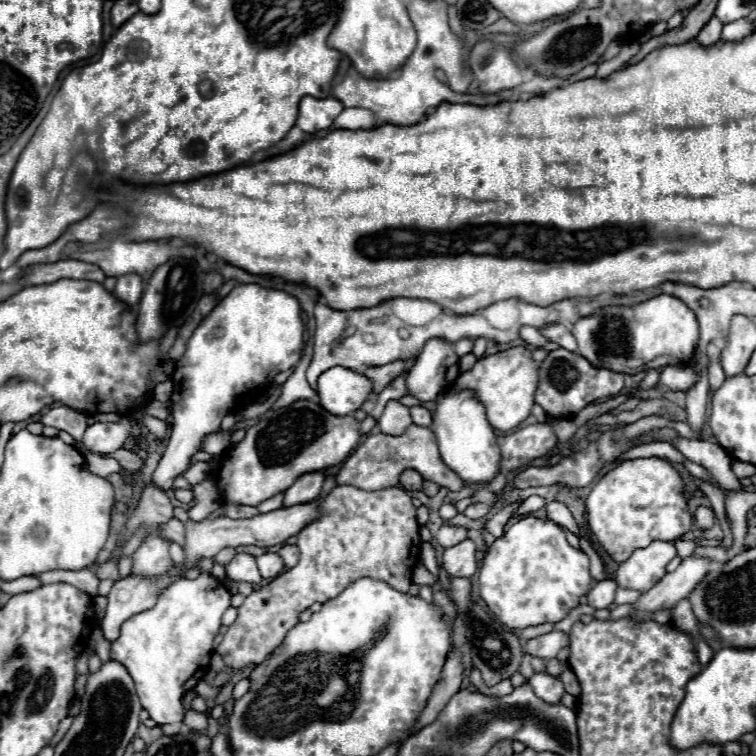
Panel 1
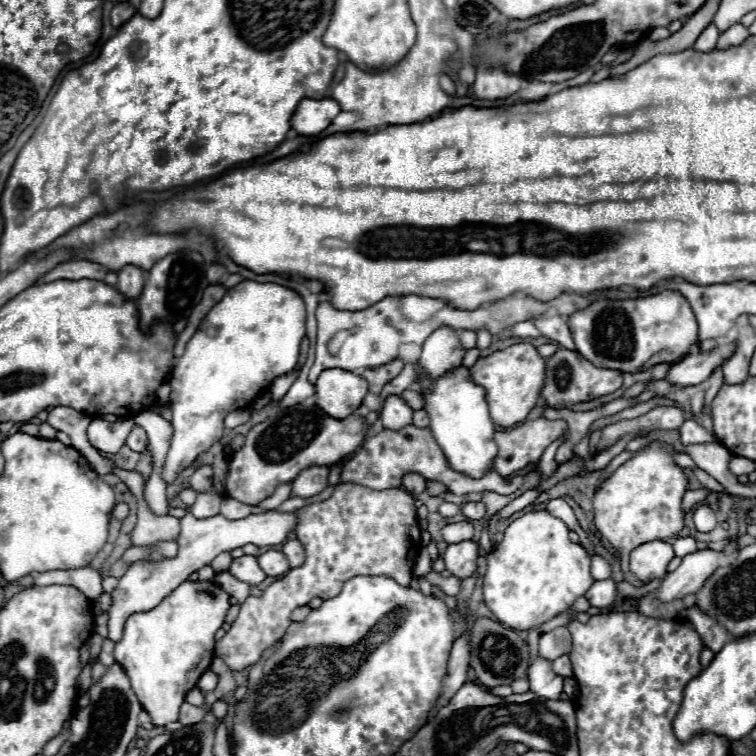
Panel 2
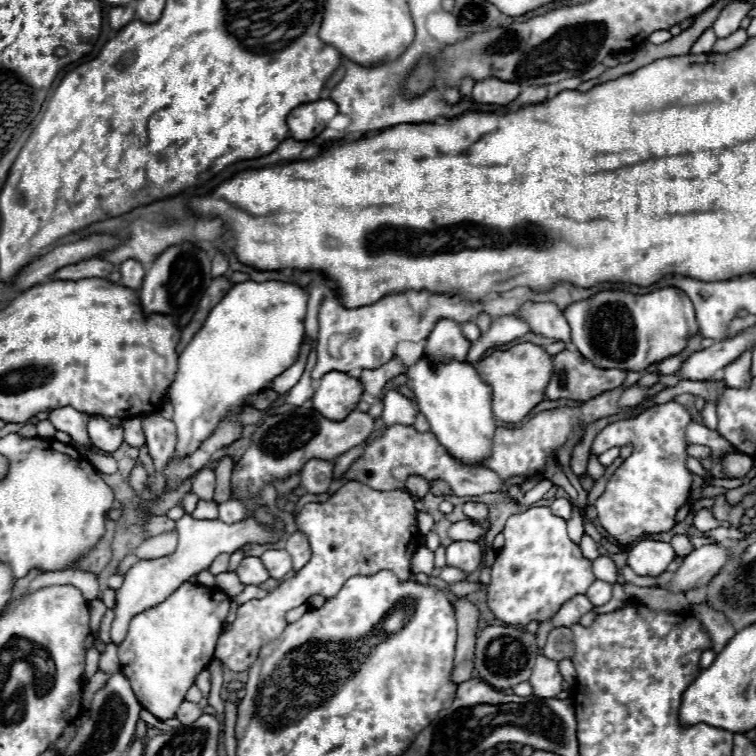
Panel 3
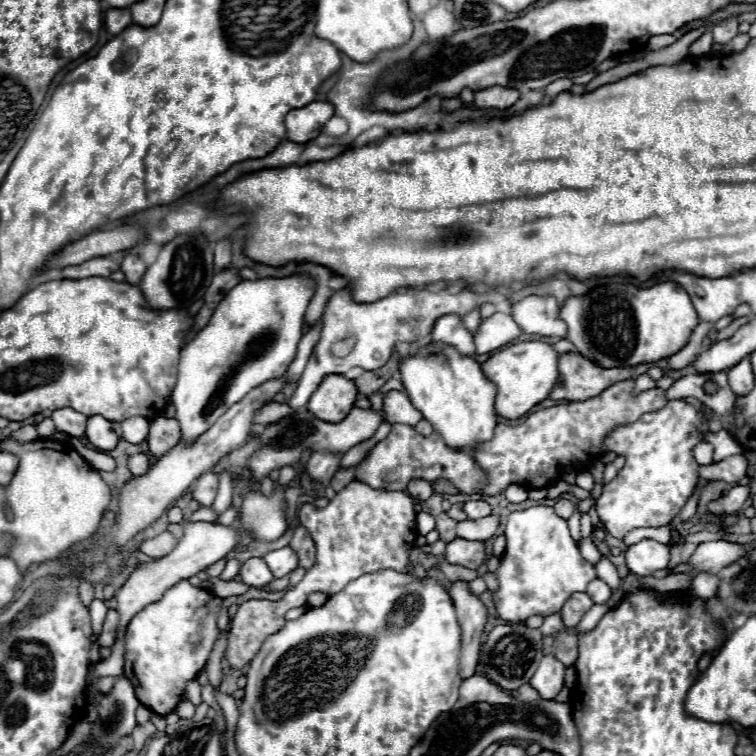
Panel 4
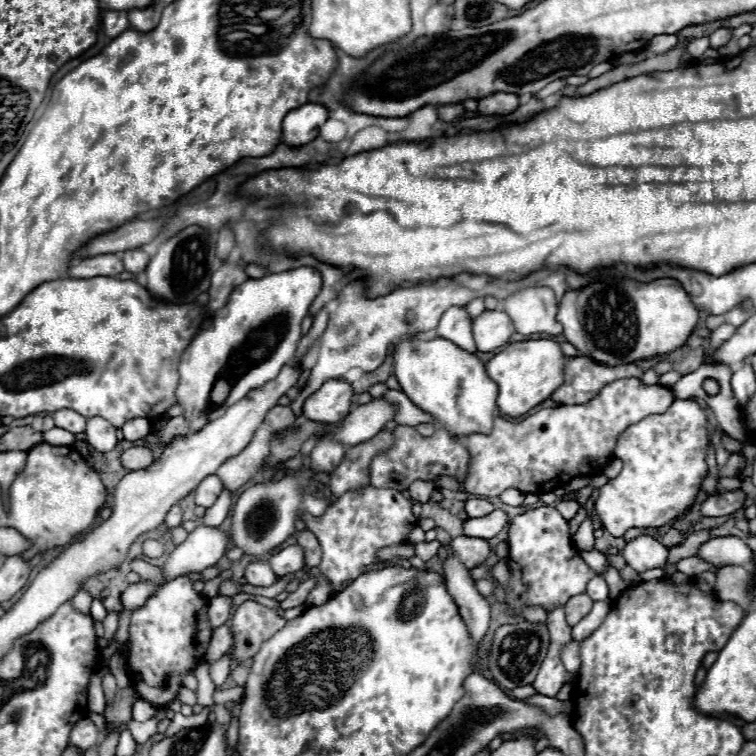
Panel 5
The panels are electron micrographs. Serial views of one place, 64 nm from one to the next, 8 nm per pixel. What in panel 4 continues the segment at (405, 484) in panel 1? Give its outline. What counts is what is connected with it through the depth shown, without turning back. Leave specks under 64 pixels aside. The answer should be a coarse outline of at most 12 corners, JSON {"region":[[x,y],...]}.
{"region":[[412,480],[406,490],[416,500],[434,494],[426,480]]}

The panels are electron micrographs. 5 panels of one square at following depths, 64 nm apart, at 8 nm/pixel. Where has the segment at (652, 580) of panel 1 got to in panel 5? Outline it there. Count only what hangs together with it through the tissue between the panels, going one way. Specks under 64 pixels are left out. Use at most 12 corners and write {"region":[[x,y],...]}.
{"region":[[646,534],[630,540],[622,554],[638,574],[664,568],[668,548]]}

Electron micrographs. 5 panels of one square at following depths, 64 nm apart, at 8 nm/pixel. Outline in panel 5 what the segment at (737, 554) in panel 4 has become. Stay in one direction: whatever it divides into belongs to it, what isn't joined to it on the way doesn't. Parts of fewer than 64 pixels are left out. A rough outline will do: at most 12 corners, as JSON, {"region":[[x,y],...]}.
{"region":[[738,536],[708,540],[698,558],[708,564],[746,566],[754,552]]}

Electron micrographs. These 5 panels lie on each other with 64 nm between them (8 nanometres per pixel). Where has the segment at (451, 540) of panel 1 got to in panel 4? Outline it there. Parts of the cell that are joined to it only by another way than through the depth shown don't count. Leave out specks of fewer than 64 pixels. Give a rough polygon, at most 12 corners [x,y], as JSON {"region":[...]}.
{"region":[[500,516],[464,520],[456,536],[466,540],[488,540],[500,526]]}

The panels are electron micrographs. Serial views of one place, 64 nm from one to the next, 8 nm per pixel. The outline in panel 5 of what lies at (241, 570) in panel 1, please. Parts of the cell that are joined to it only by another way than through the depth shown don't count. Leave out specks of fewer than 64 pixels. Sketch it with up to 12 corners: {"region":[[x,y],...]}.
{"region":[[262,560],[246,566],[244,578],[252,586],[272,586],[278,580]]}

